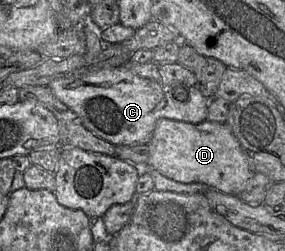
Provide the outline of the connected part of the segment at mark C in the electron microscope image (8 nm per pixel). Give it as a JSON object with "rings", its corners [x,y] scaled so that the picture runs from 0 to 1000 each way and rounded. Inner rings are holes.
{"rings":[[[439,259],[288,271],[186,311],[168,343],[196,390],[270,454],[312,522],[400,582],[519,574],[565,470],[705,490],[726,474],[737,398],[677,339],[663,347],[656,398],[625,402],[561,327],[488,307]]]}

